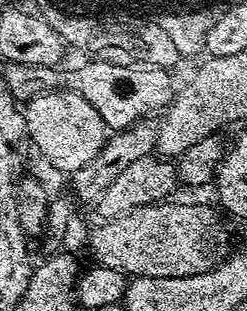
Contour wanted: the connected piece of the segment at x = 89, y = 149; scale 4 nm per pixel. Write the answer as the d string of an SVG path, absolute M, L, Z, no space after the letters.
M57 91L36 97L27 102L23 110L28 124L28 135L34 149L37 149L56 169L61 169L65 175L77 173L98 151L102 151L106 140L104 120L82 99L80 93Z

